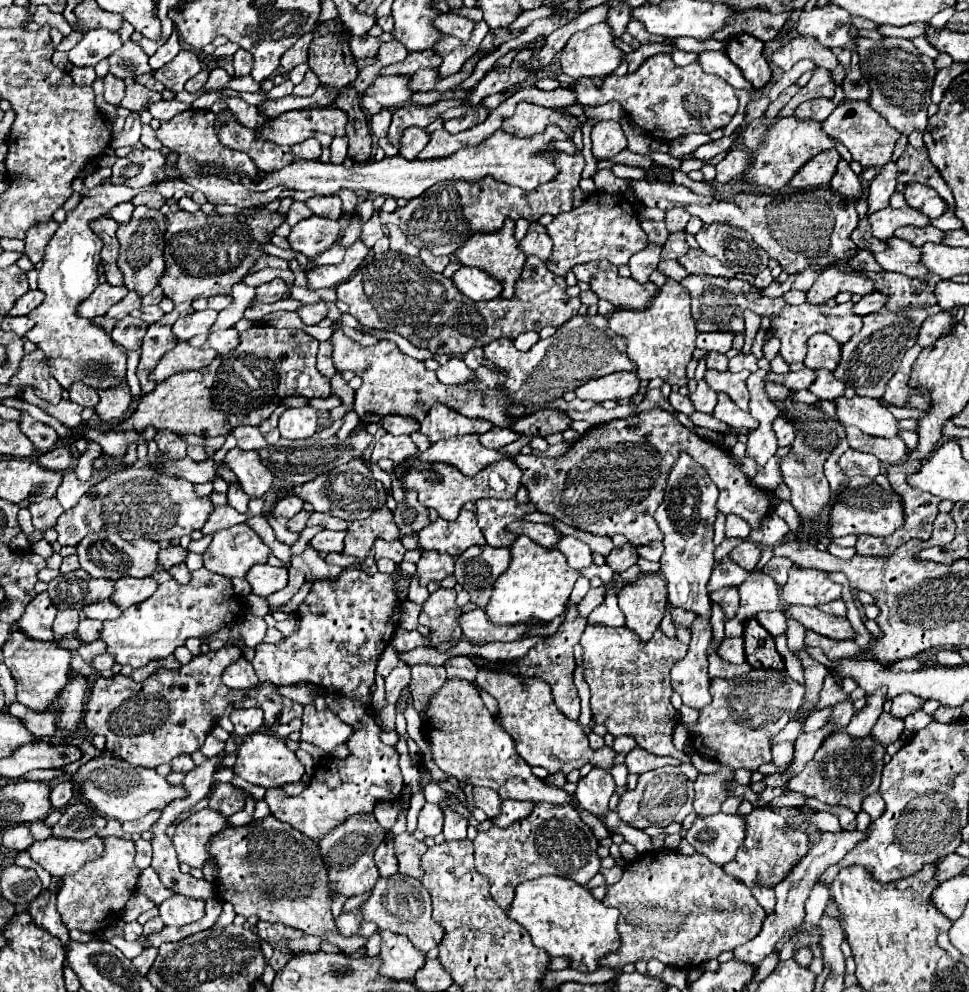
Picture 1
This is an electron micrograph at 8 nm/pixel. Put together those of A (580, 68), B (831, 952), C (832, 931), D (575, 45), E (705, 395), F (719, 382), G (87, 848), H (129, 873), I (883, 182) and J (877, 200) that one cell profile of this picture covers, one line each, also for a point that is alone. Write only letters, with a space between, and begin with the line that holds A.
A D
B C
E
F
G
H
I J

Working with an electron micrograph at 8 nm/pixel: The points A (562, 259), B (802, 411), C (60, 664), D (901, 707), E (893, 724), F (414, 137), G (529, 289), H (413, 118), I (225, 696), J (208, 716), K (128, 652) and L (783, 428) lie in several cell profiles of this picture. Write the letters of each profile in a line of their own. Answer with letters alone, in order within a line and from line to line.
A
B
C
D
E
F
G
H
I J
K
L

